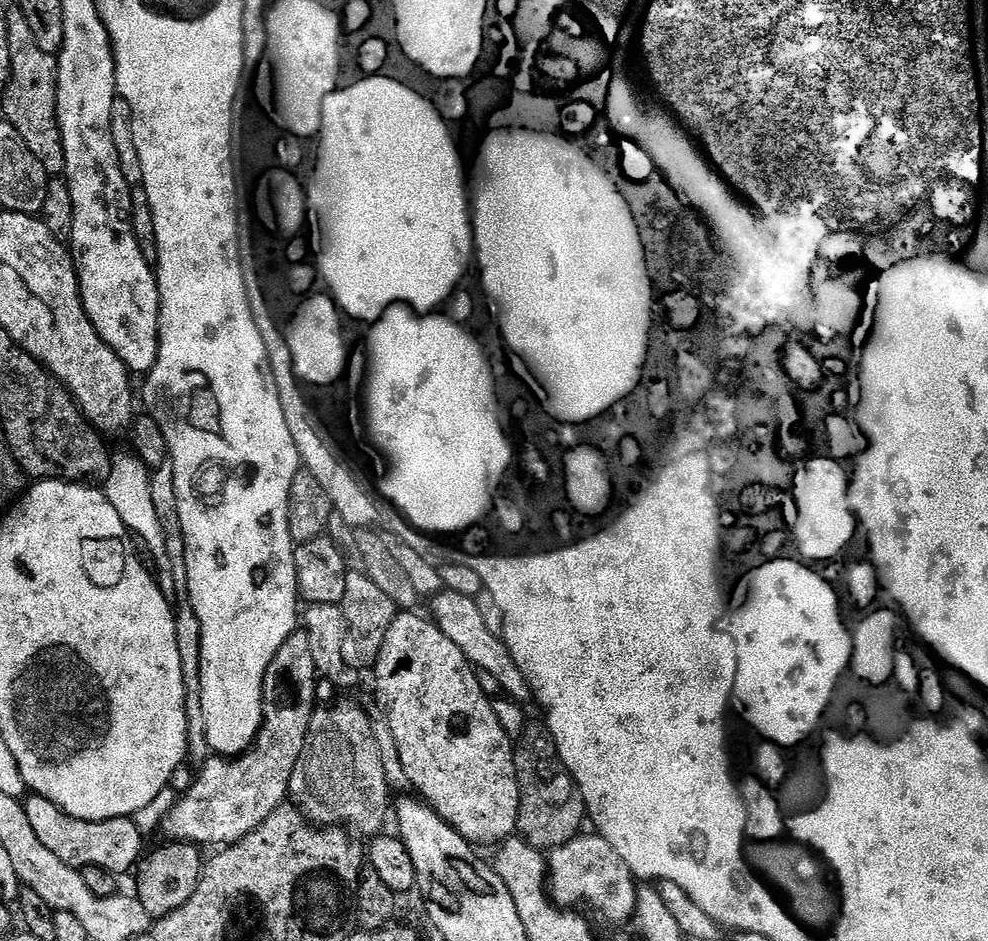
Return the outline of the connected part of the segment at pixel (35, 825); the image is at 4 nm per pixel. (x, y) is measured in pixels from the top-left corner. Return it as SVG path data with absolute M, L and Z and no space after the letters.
M35 794L29 795L22 805L38 842L71 868L101 868L104 872L131 873L145 855L144 836L135 819L119 816L113 820L79 820L60 811L54 802Z

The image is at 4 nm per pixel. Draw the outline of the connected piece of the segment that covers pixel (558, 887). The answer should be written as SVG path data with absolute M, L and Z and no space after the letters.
M576 836L552 848L546 856L546 892L557 908L576 910L585 904L612 924L631 921L637 909L638 884L603 836Z

